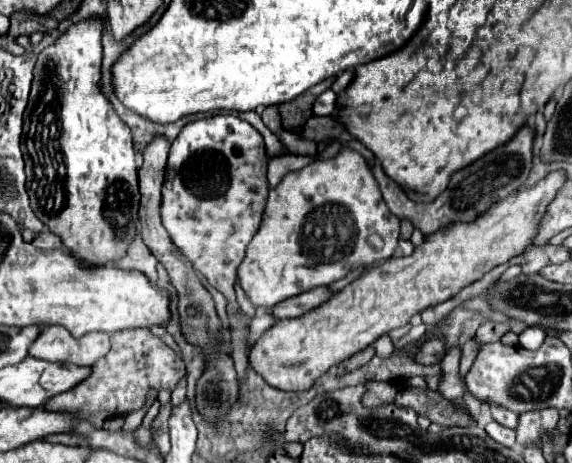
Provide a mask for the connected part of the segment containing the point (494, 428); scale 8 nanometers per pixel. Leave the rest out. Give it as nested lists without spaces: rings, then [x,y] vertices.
[[[492,421],[492,423],[488,423],[488,425],[484,427],[484,431],[486,431],[486,433],[488,433],[496,443],[500,443],[500,445],[504,445],[504,447],[514,447],[516,433],[510,431],[508,427],[502,427],[500,423]]]

